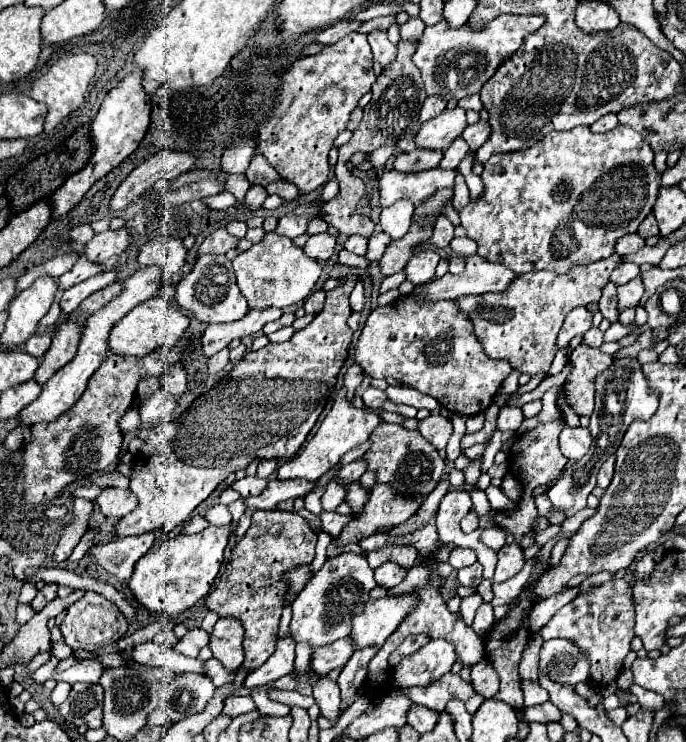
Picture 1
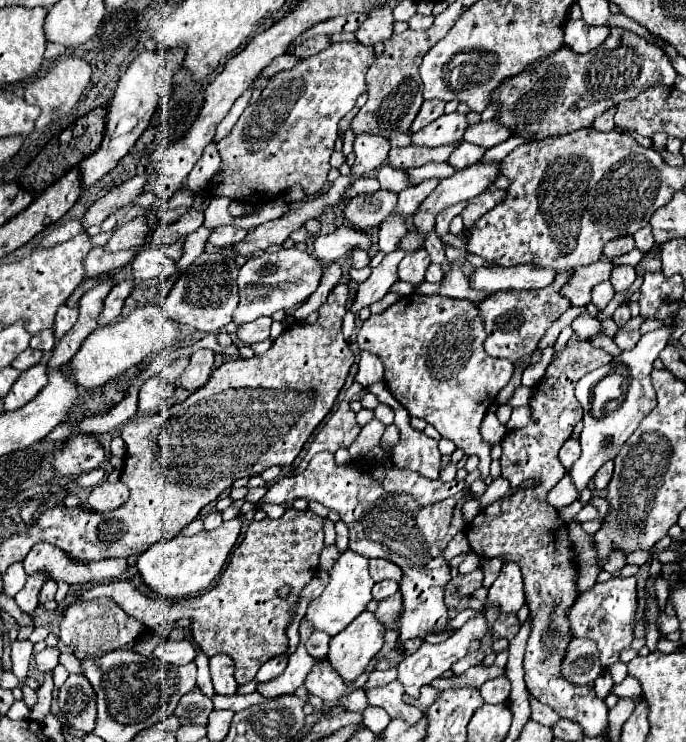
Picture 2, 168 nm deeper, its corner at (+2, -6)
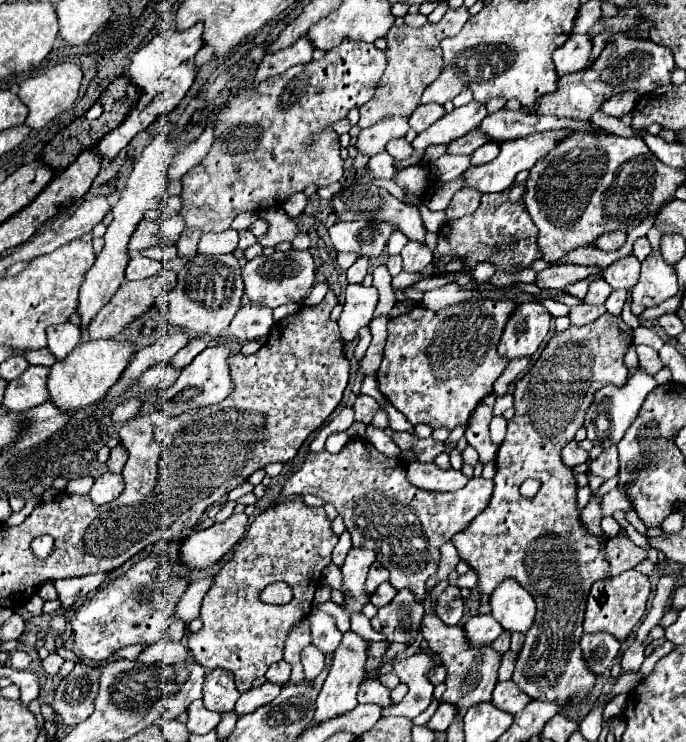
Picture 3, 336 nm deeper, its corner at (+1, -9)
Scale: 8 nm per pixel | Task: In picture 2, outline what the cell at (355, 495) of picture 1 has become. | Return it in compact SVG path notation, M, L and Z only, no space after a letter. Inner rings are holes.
M321 451L309 461L305 471L297 473L295 477L283 477L275 485L271 485L261 501L263 503L289 505L299 497L307 497L309 501L317 501L317 503L325 505L329 511L337 511L341 515L341 521L349 527L349 549L351 551L361 553L363 557L369 557L369 559L371 557L383 557L387 561L393 561L403 571L403 579L401 579L399 587L401 587L401 593L403 593L403 607L405 609L403 609L403 615L401 615L401 621L399 621L399 625L401 625L399 639L401 641L413 639L413 637L423 639L425 635L433 633L435 629L443 629L449 621L447 619L447 609L445 609L445 603L443 603L443 589L445 589L445 583L451 579L451 575L449 575L449 565L443 559L443 551L445 551L445 545L451 541L451 537L455 537L467 525L465 519L463 519L463 513L461 513L463 503L469 497L475 497L479 501L481 509L483 509L483 507L491 505L493 501L497 501L497 497L505 497L505 493L509 493L509 483L503 477L497 477L497 479L493 479L491 485L487 485L487 491L483 495L475 495L469 489L463 489L463 491L459 491L457 495L453 495L445 501L419 507L417 501L411 495L387 493L381 487L381 481L375 481L371 473L373 473L373 465L369 465L369 461L365 461L365 459L353 459L345 465L337 465L333 461L333 453L329 453L329 451L323 453Z

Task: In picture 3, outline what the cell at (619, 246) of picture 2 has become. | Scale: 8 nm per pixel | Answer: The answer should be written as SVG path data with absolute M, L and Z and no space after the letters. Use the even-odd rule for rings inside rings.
M608 232L608 234L602 234L596 242L596 246L604 252L614 252L614 250L620 250L626 242L626 234L624 232Z

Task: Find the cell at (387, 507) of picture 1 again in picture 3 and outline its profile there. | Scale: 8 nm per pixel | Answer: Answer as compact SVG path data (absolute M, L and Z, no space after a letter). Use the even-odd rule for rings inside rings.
M406 462L404 468L410 484L428 492L454 492L468 482L468 478L462 472L440 470L436 464Z

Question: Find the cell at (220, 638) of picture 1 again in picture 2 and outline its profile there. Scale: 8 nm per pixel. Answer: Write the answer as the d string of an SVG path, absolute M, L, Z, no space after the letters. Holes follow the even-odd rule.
M219 653L217 657L209 659L211 667L211 681L213 689L217 695L235 695L237 693L237 683L233 679L233 661L225 653Z

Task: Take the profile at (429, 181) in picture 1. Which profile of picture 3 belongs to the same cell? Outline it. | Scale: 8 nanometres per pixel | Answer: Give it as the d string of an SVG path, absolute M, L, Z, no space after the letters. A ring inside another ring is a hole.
M382 152L382 154L372 156L370 162L368 162L368 168L370 168L370 172L376 178L384 178L384 180L390 180L396 174L394 160L392 160L392 156L388 152Z

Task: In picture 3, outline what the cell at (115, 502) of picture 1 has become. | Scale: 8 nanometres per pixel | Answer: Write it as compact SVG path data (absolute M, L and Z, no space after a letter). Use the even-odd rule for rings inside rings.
M106 472L106 474L102 474L100 478L94 480L94 486L92 486L88 496L94 504L108 504L108 502L116 500L122 490L124 490L122 474Z

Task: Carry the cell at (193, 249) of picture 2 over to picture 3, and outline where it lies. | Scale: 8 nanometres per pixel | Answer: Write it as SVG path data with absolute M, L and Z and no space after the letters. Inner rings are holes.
M162 270L158 276L154 278L146 278L146 280L138 280L138 282L124 282L120 286L120 290L114 294L114 298L96 314L96 318L90 322L88 326L88 334L92 340L98 338L114 338L118 332L122 332L134 318L138 318L140 314L144 314L160 294L170 292L176 284L176 272L174 270Z

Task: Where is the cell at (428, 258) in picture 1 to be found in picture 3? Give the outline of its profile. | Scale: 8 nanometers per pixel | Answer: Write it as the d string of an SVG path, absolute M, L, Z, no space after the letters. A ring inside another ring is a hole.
M408 242L400 256L404 272L422 272L432 262L432 252L426 244L420 242Z

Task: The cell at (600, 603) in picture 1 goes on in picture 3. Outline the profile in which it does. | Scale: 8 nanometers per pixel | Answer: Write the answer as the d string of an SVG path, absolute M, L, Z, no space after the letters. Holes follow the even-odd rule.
M636 570L622 572L620 576L612 578L610 582L598 580L592 586L590 598L588 598L588 604L586 604L584 632L610 632L618 642L624 642L628 638L628 634L634 630L634 626L640 622L640 618L644 616L648 594L650 594L648 576L644 576Z

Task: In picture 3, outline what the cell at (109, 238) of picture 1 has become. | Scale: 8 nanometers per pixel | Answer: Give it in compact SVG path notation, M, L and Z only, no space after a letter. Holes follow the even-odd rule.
M142 220L128 242L128 250L140 252L140 250L156 246L156 244L160 244L160 224L150 222L150 220Z

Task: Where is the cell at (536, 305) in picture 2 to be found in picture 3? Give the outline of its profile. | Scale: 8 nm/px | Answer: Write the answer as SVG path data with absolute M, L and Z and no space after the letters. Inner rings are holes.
M540 302L518 304L498 342L498 354L506 358L532 356L544 342L552 316Z

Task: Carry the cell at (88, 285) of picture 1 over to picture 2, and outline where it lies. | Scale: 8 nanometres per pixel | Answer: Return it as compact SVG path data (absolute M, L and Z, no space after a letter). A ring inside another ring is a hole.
M67 305L59 307L59 311L55 315L55 323L53 323L53 331L55 331L53 335L55 335L57 341L73 327L75 319L77 319L77 309L69 309Z

